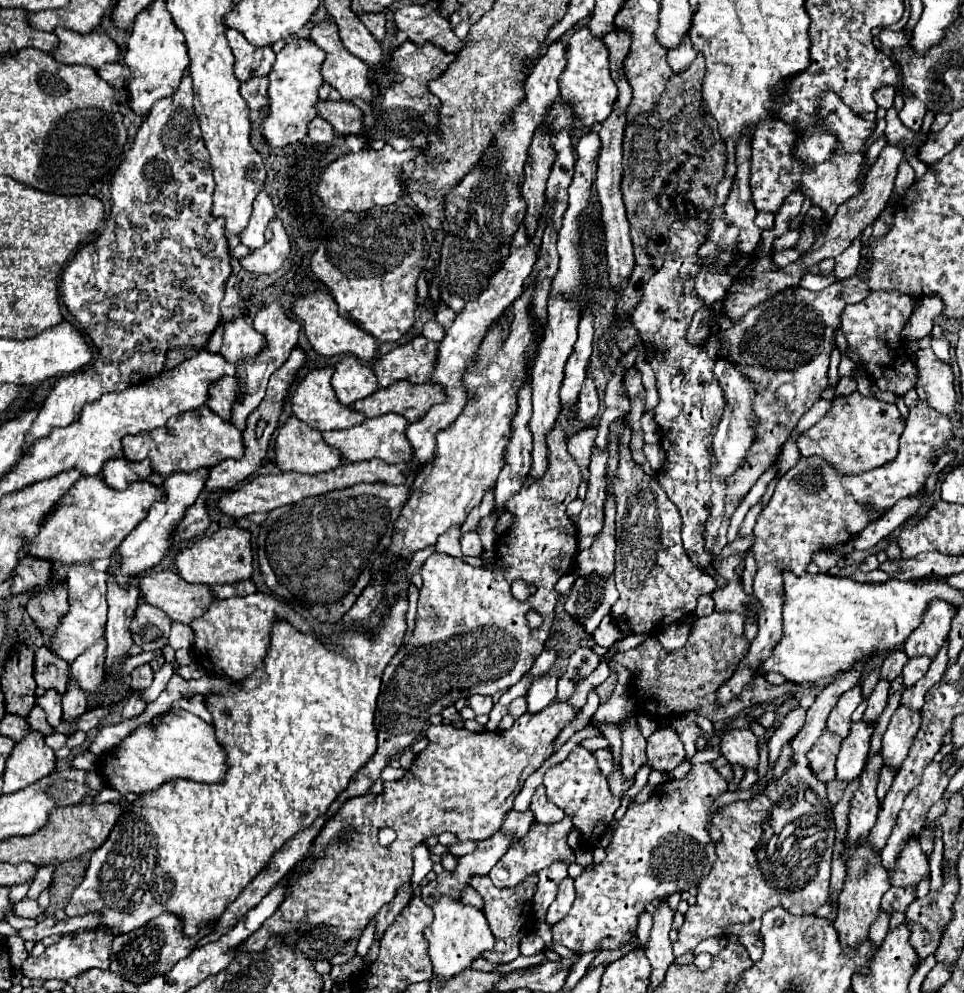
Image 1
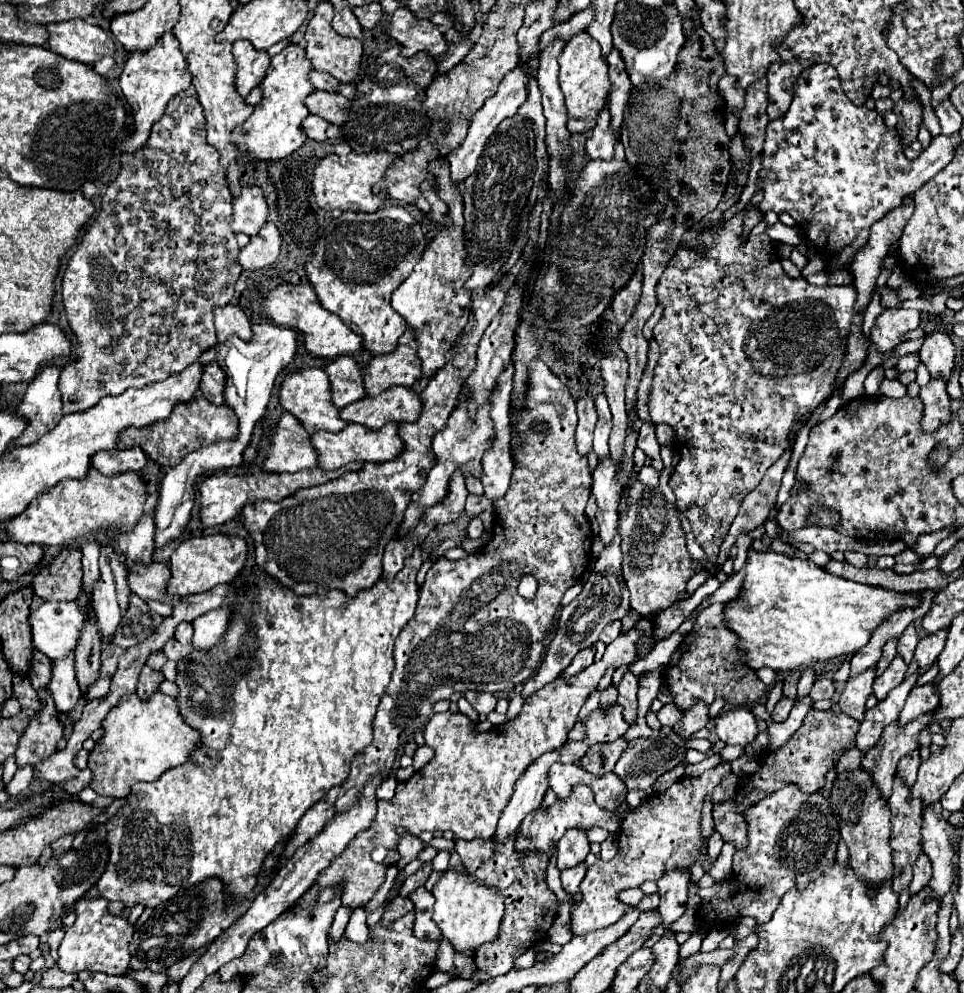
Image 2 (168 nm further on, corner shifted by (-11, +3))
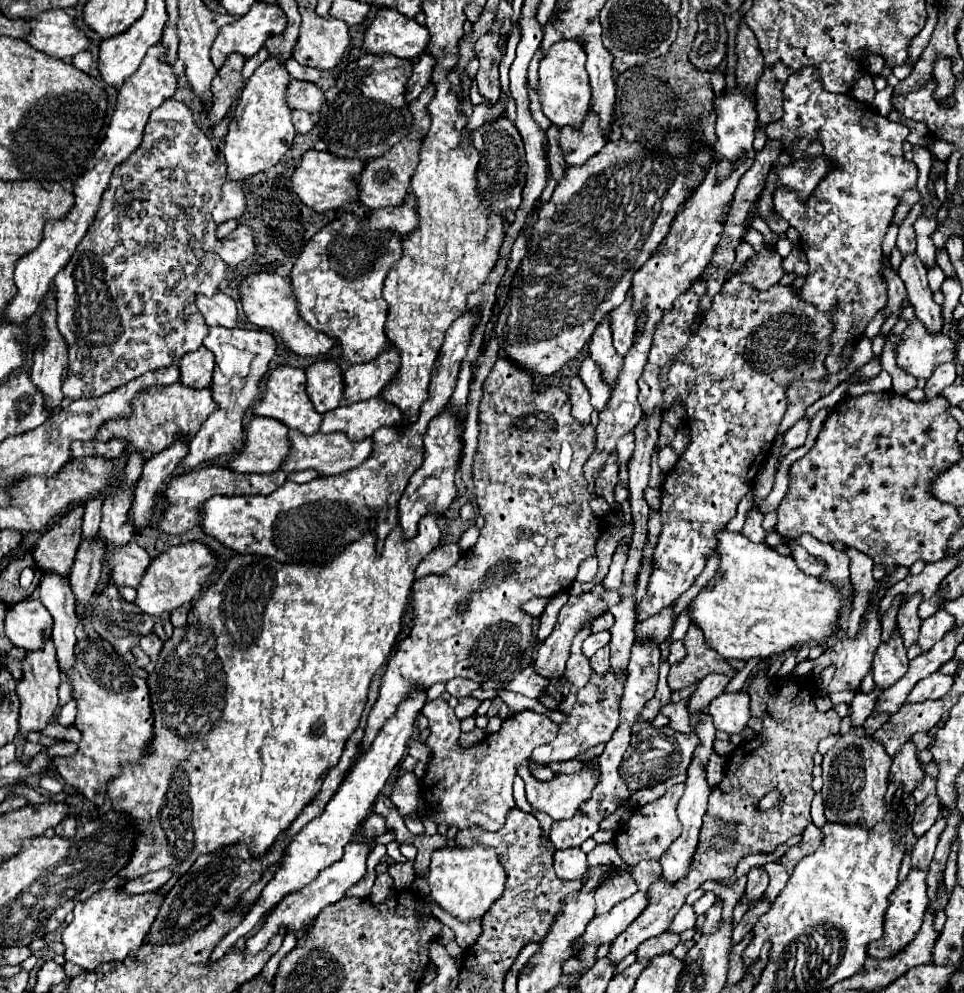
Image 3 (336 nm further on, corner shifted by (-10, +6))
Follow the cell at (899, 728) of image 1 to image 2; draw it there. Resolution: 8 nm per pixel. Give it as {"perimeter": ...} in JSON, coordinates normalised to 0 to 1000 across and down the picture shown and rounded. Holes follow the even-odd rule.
{"perimeter":[[[962,688],[957,692],[947,692],[941,702],[941,708],[933,720],[933,730],[941,730],[949,722],[966,718],[972,710],[974,710],[974,698],[972,698],[970,690]]]}

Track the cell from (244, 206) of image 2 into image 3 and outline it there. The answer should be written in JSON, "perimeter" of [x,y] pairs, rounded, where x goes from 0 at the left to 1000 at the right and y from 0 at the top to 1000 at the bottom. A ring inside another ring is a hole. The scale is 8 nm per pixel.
{"perimeter":[[[234,181],[232,189],[228,191],[228,205],[220,211],[220,220],[224,222],[224,226],[234,224],[239,220],[249,220],[255,207],[255,197],[251,193],[251,189],[247,187],[247,183]]]}

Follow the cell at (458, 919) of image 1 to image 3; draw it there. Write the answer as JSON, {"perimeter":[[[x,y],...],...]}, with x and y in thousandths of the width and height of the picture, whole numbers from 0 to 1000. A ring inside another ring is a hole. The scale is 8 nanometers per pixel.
{"perimeter":[[[502,850],[492,852],[463,852],[454,858],[448,858],[446,874],[444,874],[444,890],[446,902],[452,910],[456,910],[463,918],[473,922],[479,928],[488,928],[490,924],[500,924],[502,918],[517,906],[523,898],[525,878],[517,868],[515,856]]]}

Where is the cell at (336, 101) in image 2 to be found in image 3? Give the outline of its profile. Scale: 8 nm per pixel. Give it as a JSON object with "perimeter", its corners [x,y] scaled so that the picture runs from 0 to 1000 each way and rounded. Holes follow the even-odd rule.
{"perimeter":[[[303,81],[299,85],[297,101],[299,101],[299,107],[303,111],[311,109],[317,113],[330,113],[332,107],[336,105],[336,93],[332,89],[328,89],[324,83]]]}

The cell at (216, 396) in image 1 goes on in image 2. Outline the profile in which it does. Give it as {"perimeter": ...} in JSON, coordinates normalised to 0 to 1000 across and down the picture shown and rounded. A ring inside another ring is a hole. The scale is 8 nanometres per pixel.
{"perimeter":[[[217,366],[213,370],[206,394],[221,408],[231,408],[233,406],[233,402],[231,402],[233,400],[233,374],[225,366]]]}

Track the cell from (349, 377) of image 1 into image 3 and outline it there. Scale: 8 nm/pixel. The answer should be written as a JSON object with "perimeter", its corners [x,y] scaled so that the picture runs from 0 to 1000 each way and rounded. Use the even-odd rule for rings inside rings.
{"perimeter":[[[334,361],[322,367],[317,373],[317,395],[328,409],[328,415],[340,415],[353,409],[357,385],[355,385],[355,371],[344,361]]]}

